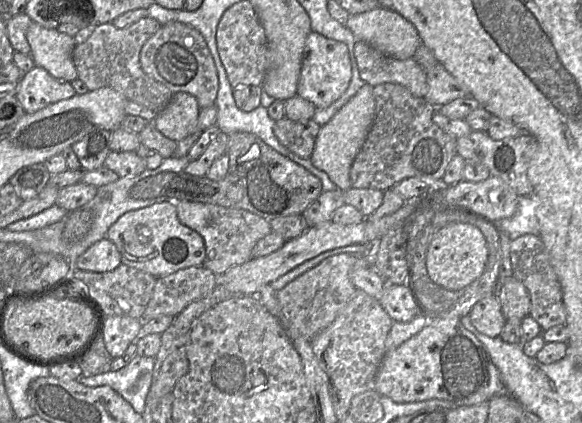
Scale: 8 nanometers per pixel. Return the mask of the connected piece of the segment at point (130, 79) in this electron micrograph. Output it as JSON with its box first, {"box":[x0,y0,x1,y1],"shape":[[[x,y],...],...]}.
{"box":[72,16,173,113],"shape":[[[149,16],[120,29],[111,22],[98,25],[86,41],[73,49],[72,59],[77,78],[89,91],[109,87],[121,93],[127,100],[132,100],[157,113],[160,112],[170,102],[173,92],[148,76],[140,64],[143,45],[160,27],[161,24]]]}

